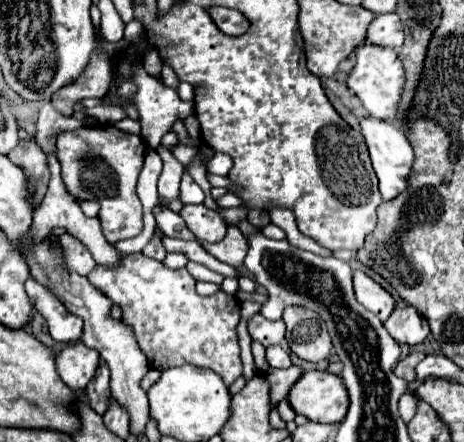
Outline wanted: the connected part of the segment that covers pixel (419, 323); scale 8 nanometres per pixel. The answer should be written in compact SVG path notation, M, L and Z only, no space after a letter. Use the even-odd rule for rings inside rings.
M410 305L396 307L392 315L384 321L384 327L398 343L406 345L418 345L430 333L428 321Z

